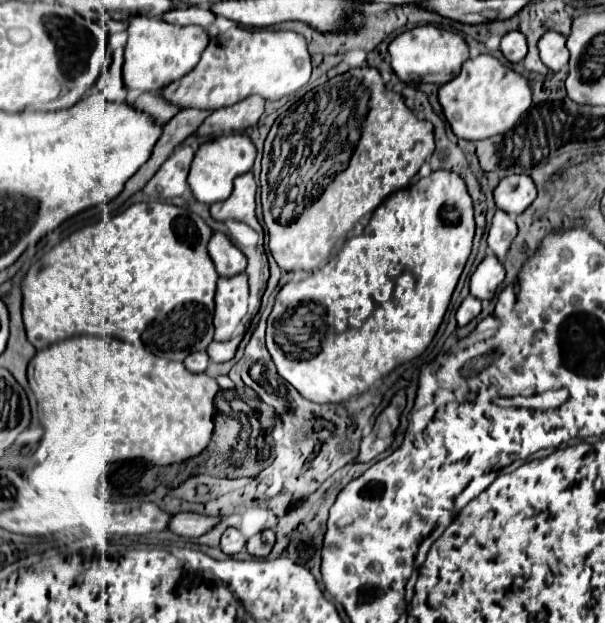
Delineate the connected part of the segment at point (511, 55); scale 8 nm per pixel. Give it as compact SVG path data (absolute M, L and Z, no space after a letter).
M508 32L506 36L502 36L500 50L506 56L506 60L512 62L512 64L524 60L524 56L526 56L526 38L524 38L524 34Z

